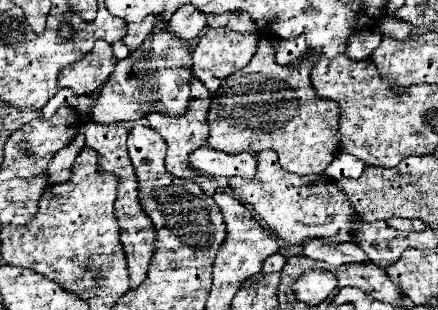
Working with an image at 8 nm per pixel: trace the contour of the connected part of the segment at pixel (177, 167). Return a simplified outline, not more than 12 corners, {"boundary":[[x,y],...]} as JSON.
{"boundary":[[191,78],[191,100],[181,116],[149,112],[147,122],[167,140],[165,166],[179,178],[213,180],[189,164],[205,146],[211,92]]}

